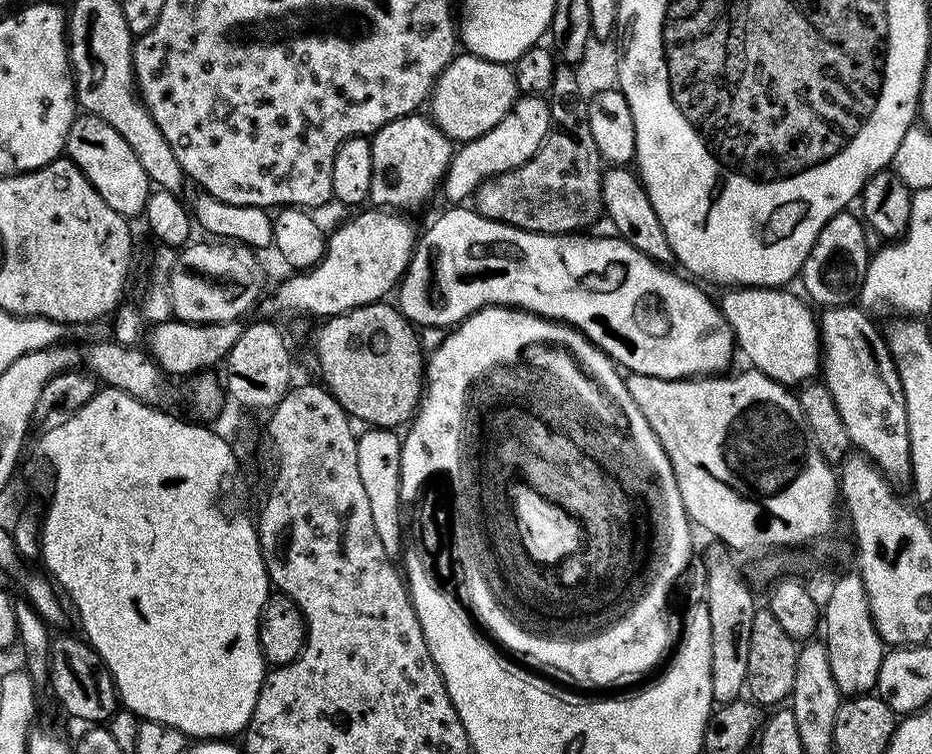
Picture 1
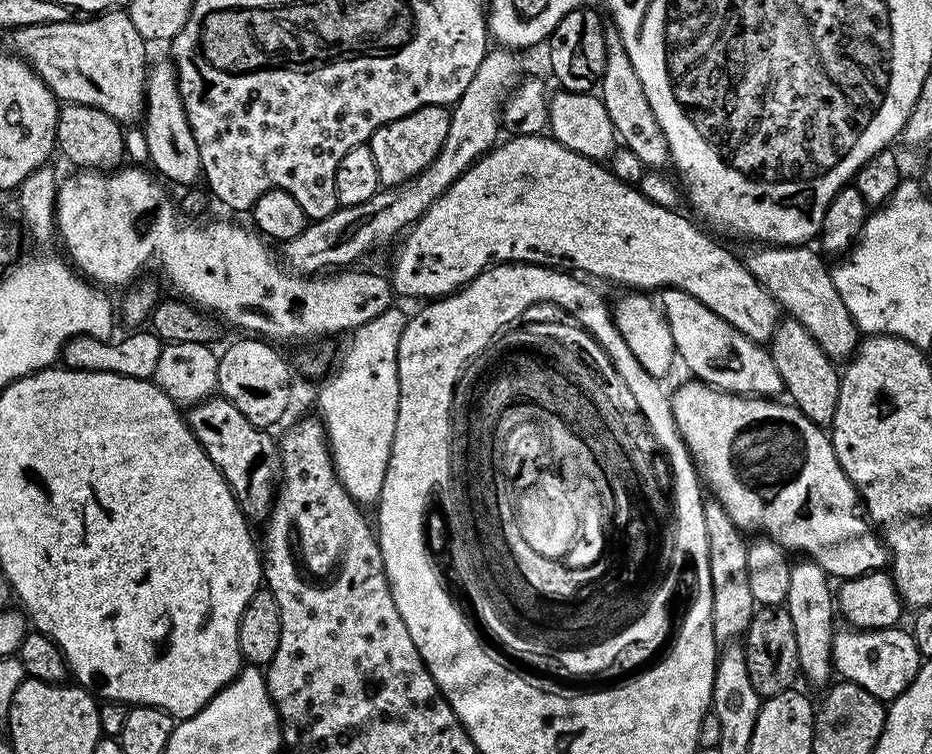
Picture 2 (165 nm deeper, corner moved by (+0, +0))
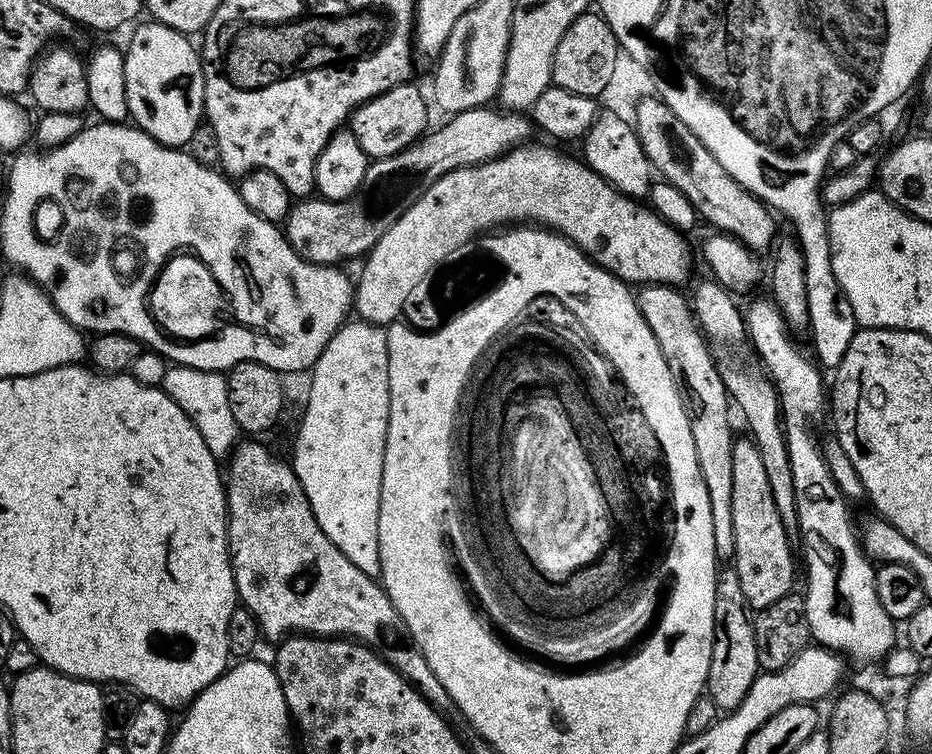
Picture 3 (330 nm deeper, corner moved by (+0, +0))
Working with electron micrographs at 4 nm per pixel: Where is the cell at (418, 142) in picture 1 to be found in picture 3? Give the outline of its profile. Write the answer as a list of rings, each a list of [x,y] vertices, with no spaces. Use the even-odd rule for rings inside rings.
[[[415,83],[399,84],[365,104],[357,104],[350,117],[350,130],[358,138],[358,146],[372,160],[390,158],[420,140],[425,135],[428,124],[429,101],[415,88]]]

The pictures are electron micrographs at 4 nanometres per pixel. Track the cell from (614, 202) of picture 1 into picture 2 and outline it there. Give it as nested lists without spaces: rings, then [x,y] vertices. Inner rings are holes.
[[[681,288],[659,289],[658,307],[670,326],[670,338],[675,355],[689,368],[691,375],[718,388],[721,392],[732,392],[736,396],[763,396],[776,398],[785,391],[782,375],[774,364],[769,349],[759,340],[746,338],[742,330],[730,326],[710,306],[698,302],[694,294],[686,294]]]

